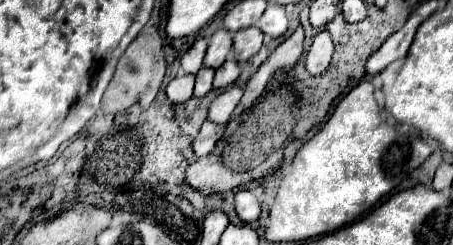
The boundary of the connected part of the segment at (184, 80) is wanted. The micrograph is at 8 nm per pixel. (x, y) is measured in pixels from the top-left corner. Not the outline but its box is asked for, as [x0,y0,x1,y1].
[155,75,195,103]

